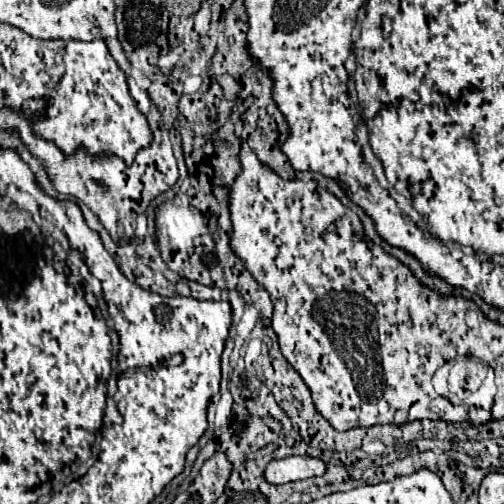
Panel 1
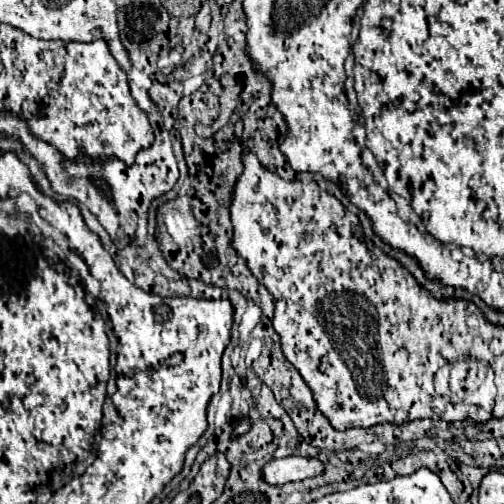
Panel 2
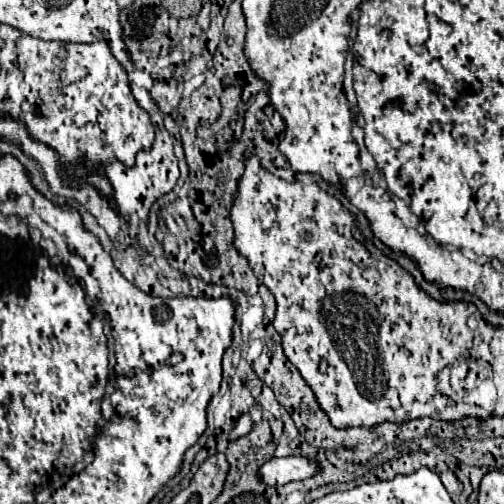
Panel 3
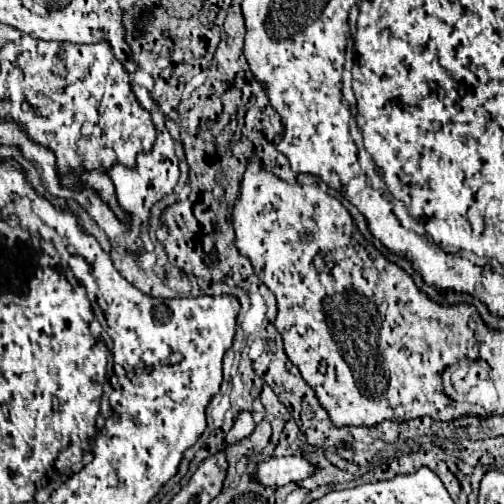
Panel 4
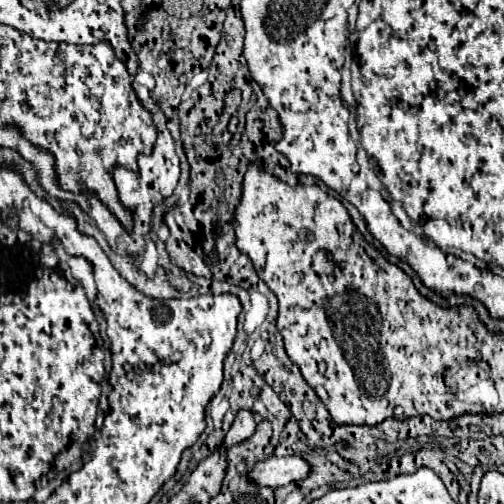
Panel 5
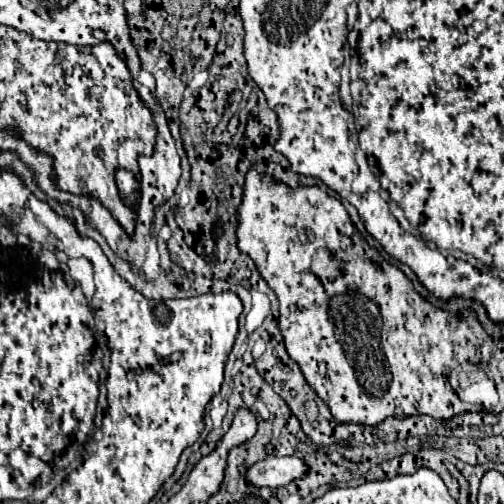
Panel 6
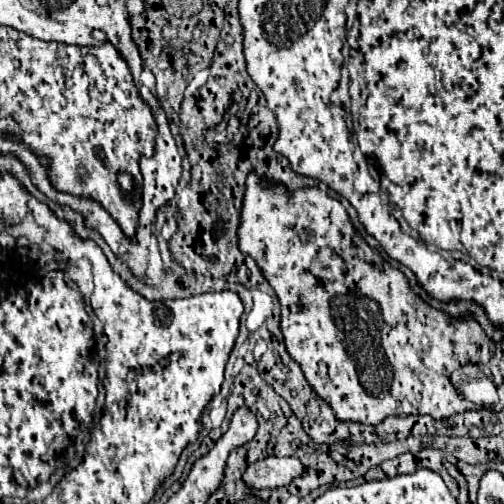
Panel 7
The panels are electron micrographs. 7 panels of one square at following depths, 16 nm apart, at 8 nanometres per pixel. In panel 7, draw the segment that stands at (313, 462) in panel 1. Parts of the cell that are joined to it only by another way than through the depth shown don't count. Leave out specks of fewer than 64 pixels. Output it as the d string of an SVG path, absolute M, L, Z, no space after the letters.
M268 456L264 460L258 460L246 468L242 474L242 480L248 488L280 488L286 486L292 478L300 476L304 472L300 460L296 458L278 458Z

